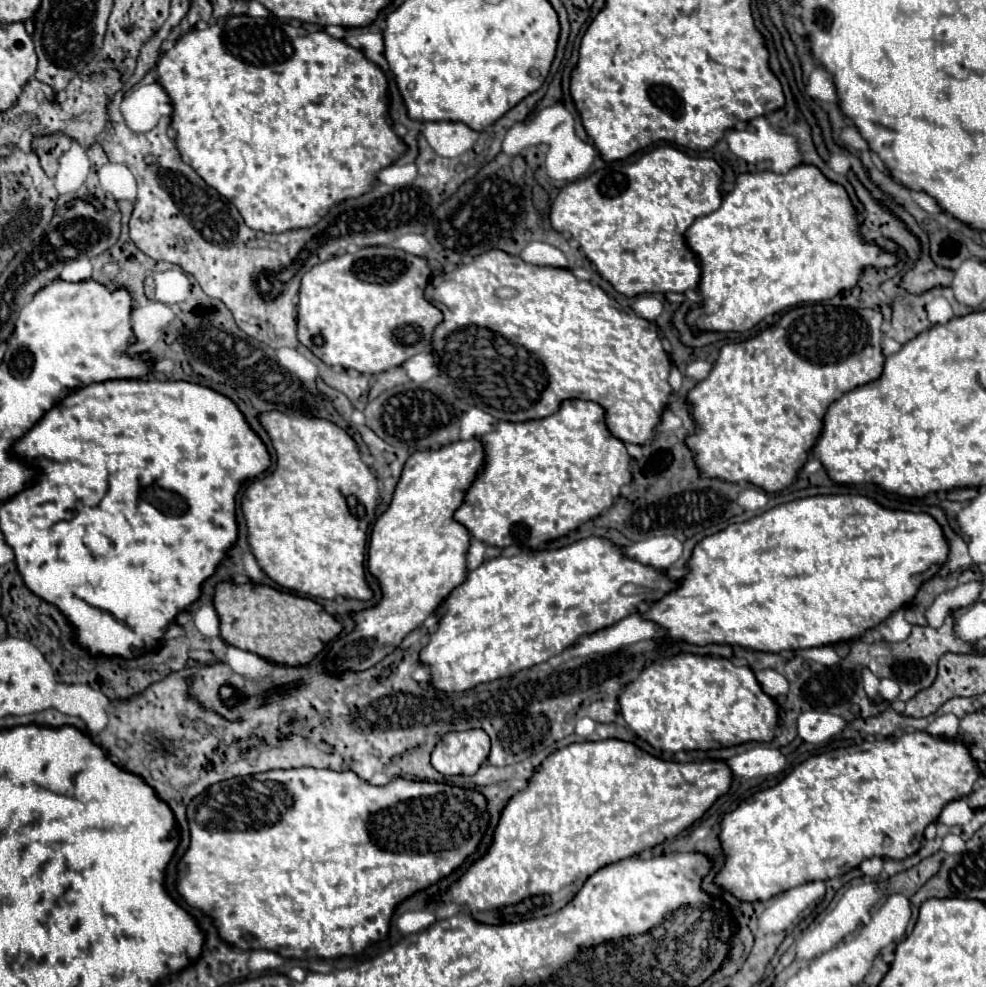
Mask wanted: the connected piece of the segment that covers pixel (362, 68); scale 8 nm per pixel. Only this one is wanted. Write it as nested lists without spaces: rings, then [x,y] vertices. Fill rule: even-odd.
[[[233,15],[227,17],[223,25],[211,23],[203,29],[191,29],[189,33],[181,35],[177,43],[163,53],[157,61],[157,81],[165,89],[171,99],[173,115],[171,127],[175,129],[175,145],[179,149],[181,159],[191,165],[213,189],[217,189],[223,197],[227,197],[243,215],[245,223],[251,229],[265,231],[265,233],[285,233],[289,229],[313,227],[333,203],[341,203],[341,199],[349,199],[353,195],[363,195],[375,181],[377,171],[395,163],[397,157],[405,153],[403,141],[395,135],[387,121],[389,99],[387,99],[387,79],[383,71],[369,61],[359,49],[349,47],[347,43],[327,35],[325,31],[307,31],[303,27],[295,27],[279,17],[249,17],[249,15]]]

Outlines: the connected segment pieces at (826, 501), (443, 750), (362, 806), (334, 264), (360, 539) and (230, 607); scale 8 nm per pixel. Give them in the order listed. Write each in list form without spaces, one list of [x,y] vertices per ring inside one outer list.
[[[817,495],[817,497],[805,497],[797,501],[789,501],[783,505],[777,505],[745,523],[733,523],[725,527],[719,533],[713,533],[705,539],[701,539],[689,561],[687,561],[687,573],[679,579],[679,585],[669,591],[663,599],[655,601],[649,605],[641,617],[647,621],[653,621],[661,629],[667,631],[663,643],[673,643],[673,641],[687,641],[693,645],[739,645],[751,651],[765,651],[765,653],[781,653],[787,649],[807,649],[807,647],[823,647],[839,641],[851,641],[861,637],[867,629],[879,625],[883,619],[887,619],[891,613],[901,609],[905,603],[913,601],[917,589],[921,587],[923,581],[931,579],[941,563],[947,559],[947,541],[943,537],[943,531],[939,529],[937,521],[927,515],[927,513],[907,513],[907,511],[889,511],[877,505],[869,497],[861,495]]]
[[[483,729],[451,731],[431,753],[431,765],[441,775],[475,775],[489,755],[489,735]]]
[[[277,769],[247,777],[233,777],[227,781],[219,781],[211,785],[207,791],[199,793],[187,805],[187,821],[191,831],[191,843],[185,855],[179,861],[177,869],[177,891],[183,901],[207,917],[213,919],[213,925],[219,931],[221,941],[237,947],[241,951],[249,949],[267,949],[279,953],[285,959],[299,959],[299,957],[321,957],[333,959],[341,955],[357,955],[367,945],[381,941],[389,933],[389,923],[393,909],[399,901],[421,891],[439,879],[447,877],[453,869],[457,869],[467,855],[471,855],[489,823],[489,815],[485,811],[485,797],[473,789],[459,789],[447,783],[427,783],[427,781],[407,781],[407,779],[393,779],[383,787],[373,787],[367,781],[359,779],[353,771],[329,771],[329,769]]]
[[[363,247],[355,253],[331,257],[305,273],[297,305],[297,337],[325,365],[341,365],[359,373],[381,373],[399,367],[409,357],[429,351],[433,327],[441,323],[441,311],[425,301],[423,289],[431,279],[423,257],[391,247]]]
[[[265,411],[259,413],[257,419],[277,451],[275,471],[249,483],[241,497],[241,511],[247,523],[247,543],[259,567],[281,587],[309,597],[333,599],[341,595],[371,599],[363,561],[369,519],[375,515],[379,499],[379,485],[373,471],[361,461],[355,441],[347,435],[347,431],[321,417],[291,417],[281,411]]]
[[[253,581],[217,583],[213,607],[219,615],[219,635],[225,643],[281,665],[309,663],[323,649],[323,641],[327,643],[341,633],[341,625],[313,599],[283,593]]]

